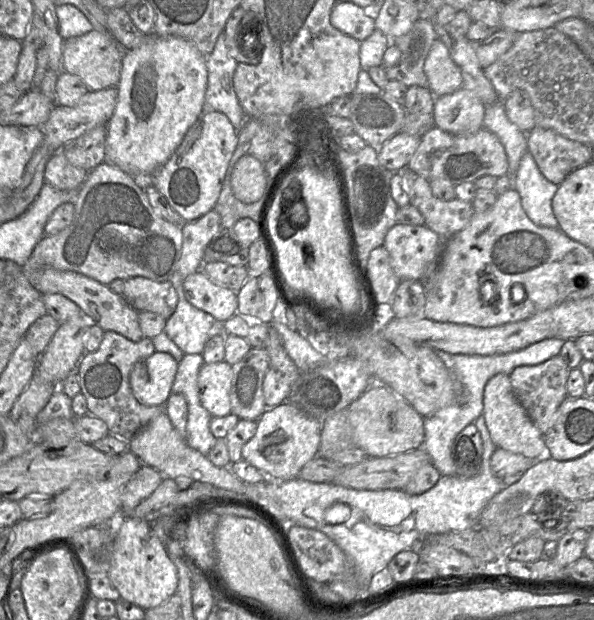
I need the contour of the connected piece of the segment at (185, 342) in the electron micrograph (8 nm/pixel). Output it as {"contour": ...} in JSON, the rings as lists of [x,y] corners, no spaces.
{"contour":[[[176,270],[169,281],[172,283],[178,296],[178,303],[174,313],[167,319],[164,331],[183,354],[201,354],[208,339],[213,335],[216,325],[219,323],[215,318],[190,304],[185,298],[183,281],[180,273]]]}

